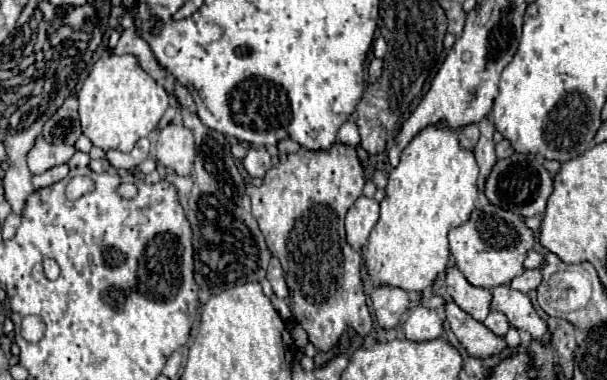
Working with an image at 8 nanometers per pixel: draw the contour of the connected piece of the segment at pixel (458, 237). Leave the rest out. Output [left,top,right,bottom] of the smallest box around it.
[450,202,534,288]

